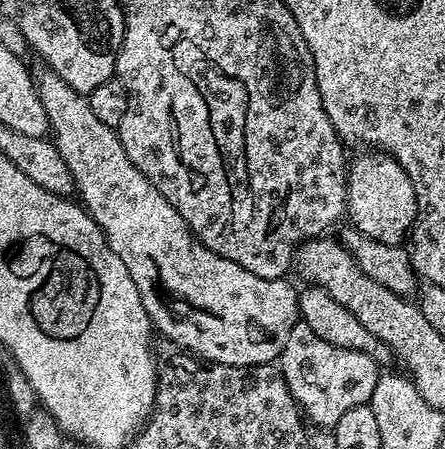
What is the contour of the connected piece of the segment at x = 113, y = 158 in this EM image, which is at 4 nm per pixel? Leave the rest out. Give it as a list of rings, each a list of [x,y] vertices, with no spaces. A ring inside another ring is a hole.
[[[40,68],[40,71],[35,71],[34,81],[36,83],[36,91],[39,92],[42,100],[42,108],[46,108],[50,138],[55,143],[62,160],[69,166],[75,189],[78,192],[80,189],[81,199],[79,198],[79,201],[84,209],[87,210],[88,215],[100,225],[100,231],[108,239],[110,248],[114,248],[114,252],[118,255],[118,260],[122,260],[122,264],[126,264],[126,272],[130,272],[130,276],[134,276],[134,284],[138,284],[138,292],[142,296],[142,304],[152,320],[153,327],[159,333],[161,330],[176,345],[173,347],[179,348],[181,351],[206,362],[217,362],[227,366],[267,366],[275,363],[286,344],[286,336],[290,336],[290,332],[296,327],[296,323],[300,321],[300,300],[297,287],[292,287],[288,280],[284,278],[266,280],[262,276],[254,276],[254,272],[246,272],[246,268],[242,268],[242,264],[234,264],[234,260],[226,260],[222,256],[210,252],[210,248],[206,248],[196,239],[195,234],[186,224],[186,220],[182,220],[182,216],[168,203],[166,196],[162,196],[162,192],[158,192],[158,188],[154,188],[154,184],[150,184],[150,180],[146,180],[146,176],[142,176],[142,172],[138,172],[138,168],[134,168],[134,164],[130,164],[130,156],[126,156],[126,148],[122,148],[119,133],[113,127],[102,124],[102,120],[98,120],[98,116],[94,116],[94,111],[90,108],[85,95],[79,94],[74,88],[70,88],[66,84],[66,80],[62,80],[53,70],[47,68]]]

